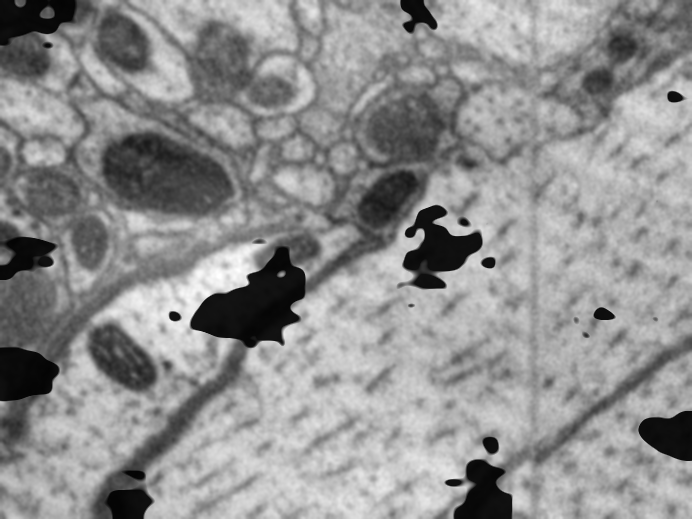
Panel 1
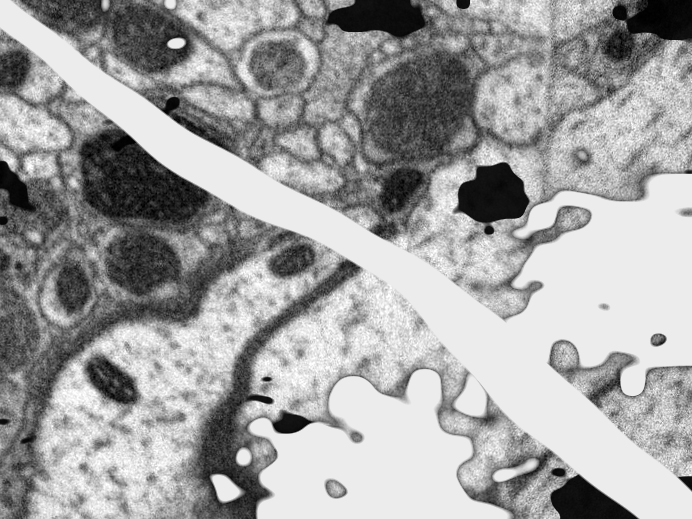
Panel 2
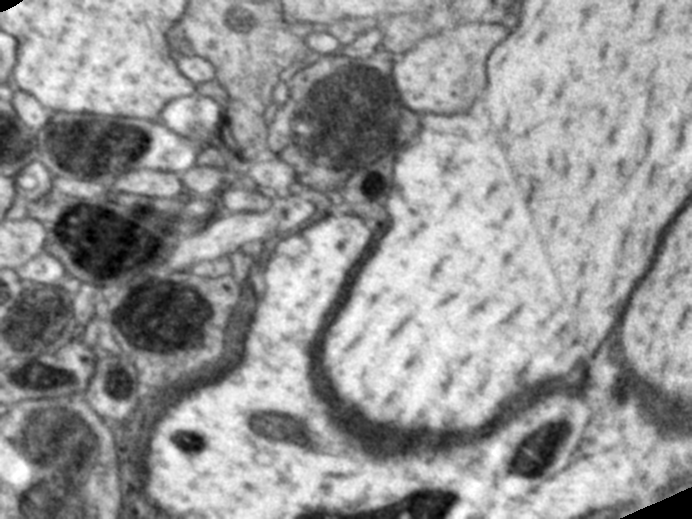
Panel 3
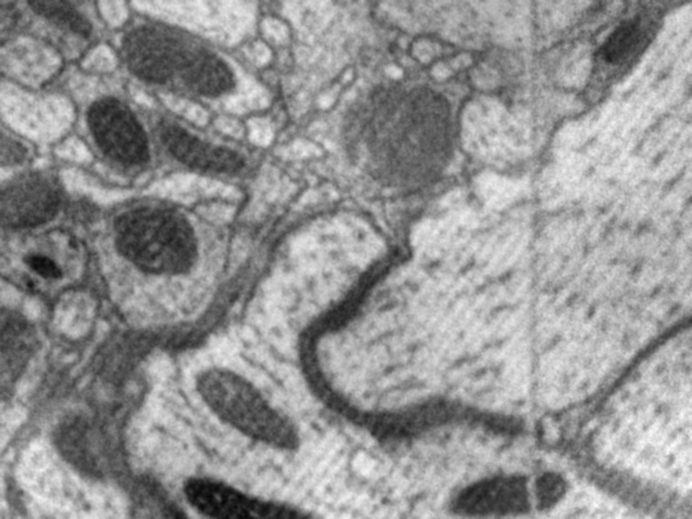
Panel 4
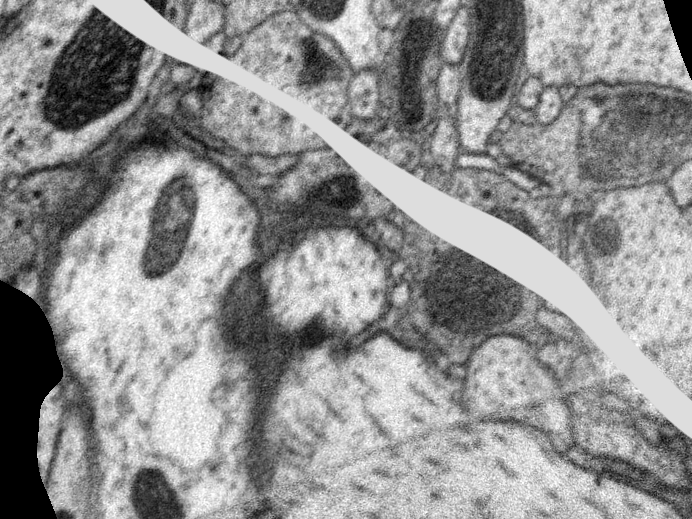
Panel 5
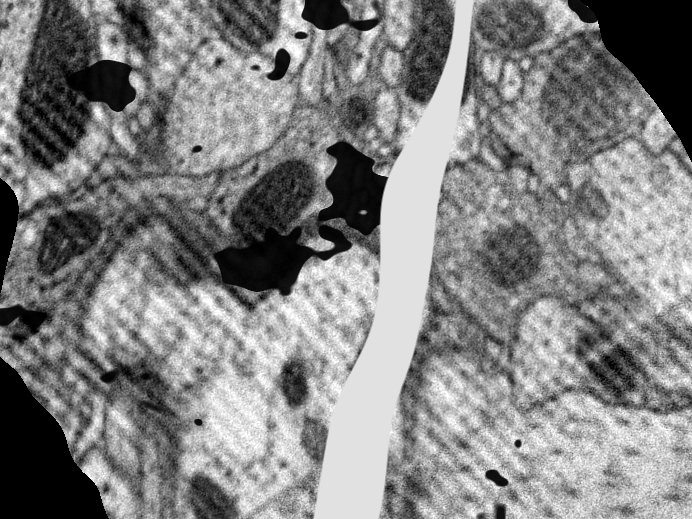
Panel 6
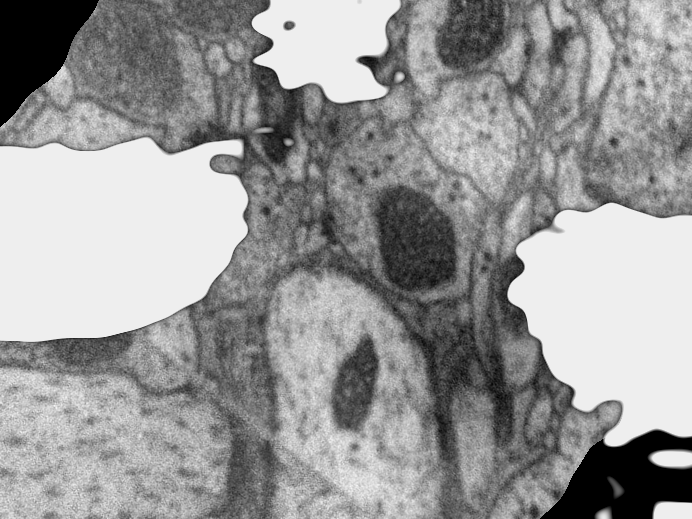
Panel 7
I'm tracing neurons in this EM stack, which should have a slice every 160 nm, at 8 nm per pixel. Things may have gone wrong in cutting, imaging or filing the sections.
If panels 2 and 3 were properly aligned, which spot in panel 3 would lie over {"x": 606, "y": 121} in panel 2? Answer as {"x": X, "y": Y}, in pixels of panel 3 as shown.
{"x": 526, "y": 57}

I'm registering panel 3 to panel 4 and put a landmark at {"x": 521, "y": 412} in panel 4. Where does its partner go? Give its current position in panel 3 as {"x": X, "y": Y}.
{"x": 566, "y": 333}

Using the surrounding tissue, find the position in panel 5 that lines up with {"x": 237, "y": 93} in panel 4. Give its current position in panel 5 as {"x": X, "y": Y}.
{"x": 482, "y": 92}

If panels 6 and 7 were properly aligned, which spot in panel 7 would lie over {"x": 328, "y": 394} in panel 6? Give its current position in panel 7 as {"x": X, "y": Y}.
{"x": 322, "y": 400}

